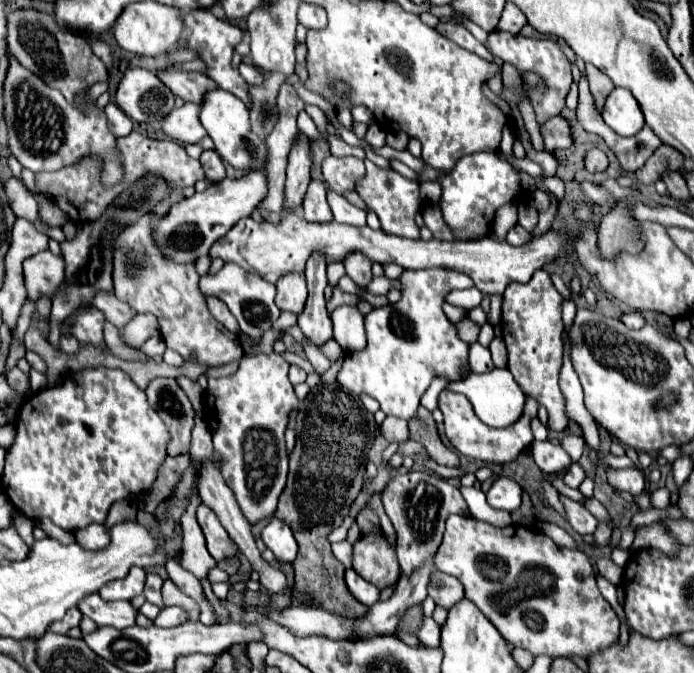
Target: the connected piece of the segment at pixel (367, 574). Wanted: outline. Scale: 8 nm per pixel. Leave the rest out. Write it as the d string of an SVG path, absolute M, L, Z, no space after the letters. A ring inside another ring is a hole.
M384 534L362 536L356 542L354 570L378 588L394 586L398 582L400 566L396 564L396 550L386 542Z

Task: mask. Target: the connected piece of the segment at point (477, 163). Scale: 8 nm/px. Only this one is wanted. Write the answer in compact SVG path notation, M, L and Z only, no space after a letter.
M476 152L460 158L456 166L440 180L440 184L444 190L440 200L444 220L460 240L482 238L482 234L488 232L488 223L492 222L494 212L522 194L518 172L494 152Z

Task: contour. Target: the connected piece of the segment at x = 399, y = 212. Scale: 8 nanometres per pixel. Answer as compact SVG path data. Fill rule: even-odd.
M370 160L366 162L366 178L358 184L358 194L360 198L376 212L376 216L380 218L382 230L394 236L404 236L404 238L420 238L420 228L416 224L416 214L420 212L422 206L422 198L420 198L420 184L400 176L398 172L394 172L394 176L388 176L386 170L378 168L376 164L372 164Z

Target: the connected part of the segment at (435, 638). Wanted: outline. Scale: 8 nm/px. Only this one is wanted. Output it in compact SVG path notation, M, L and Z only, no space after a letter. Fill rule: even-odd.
M426 614L422 620L424 622L420 624L420 628L416 632L420 644L424 644L424 646L440 646L440 626L434 622L434 618L430 614Z

